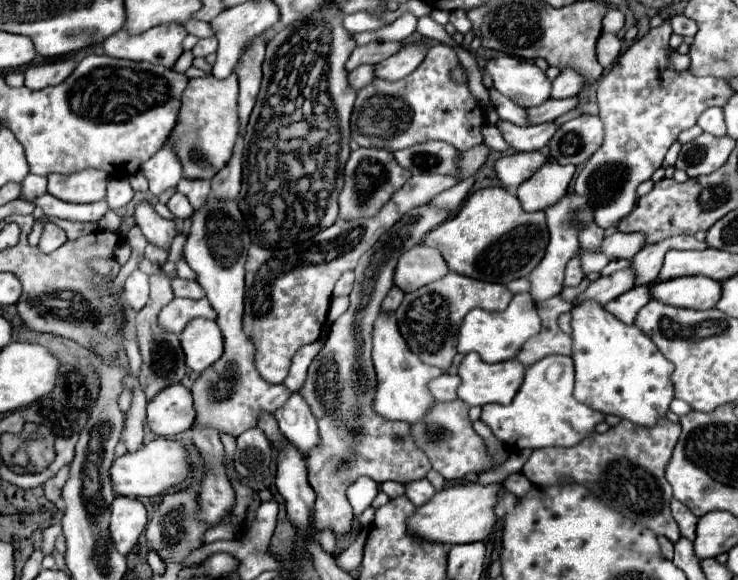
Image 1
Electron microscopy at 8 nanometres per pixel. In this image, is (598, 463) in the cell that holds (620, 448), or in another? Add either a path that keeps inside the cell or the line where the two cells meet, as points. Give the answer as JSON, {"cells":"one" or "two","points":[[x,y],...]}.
{"cells":"one","points":[[610,456]]}

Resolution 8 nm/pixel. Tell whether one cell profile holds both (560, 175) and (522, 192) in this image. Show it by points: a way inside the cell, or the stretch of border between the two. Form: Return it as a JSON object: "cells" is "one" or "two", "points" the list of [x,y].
{"cells":"one","points":[[539,188]]}

